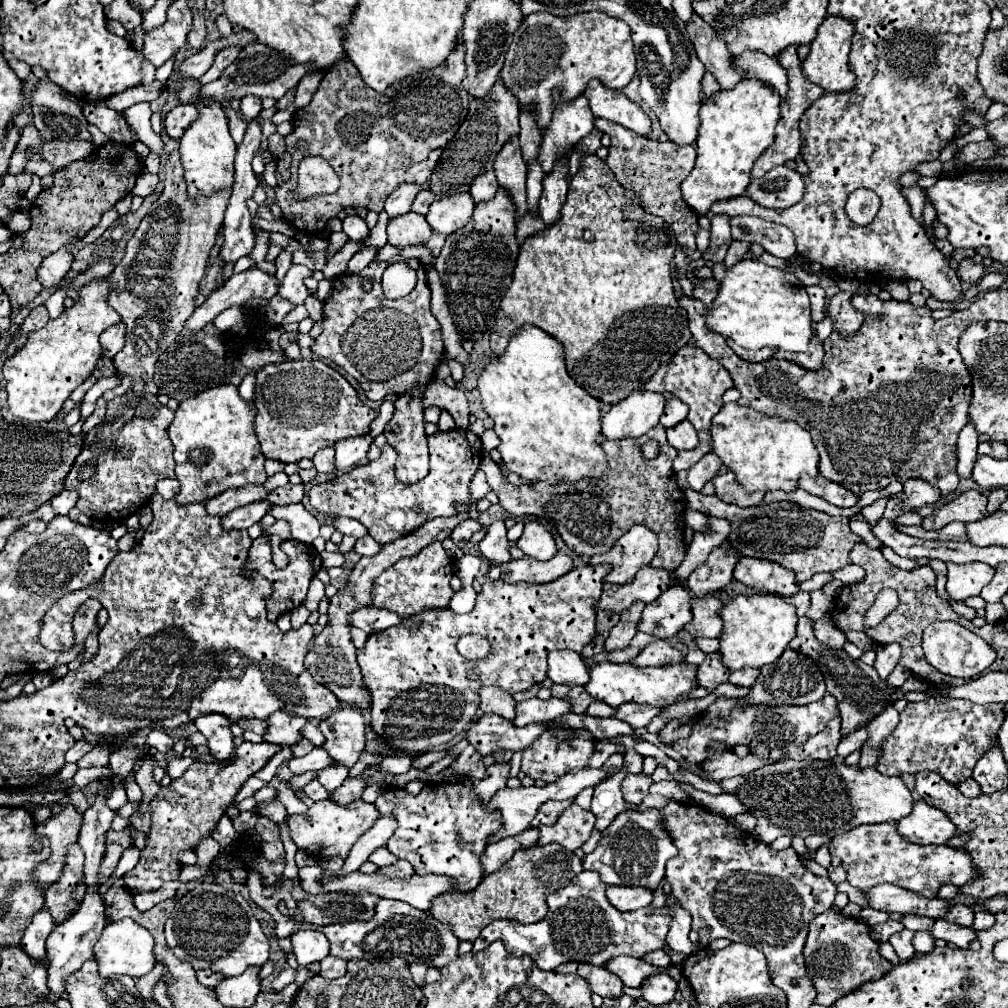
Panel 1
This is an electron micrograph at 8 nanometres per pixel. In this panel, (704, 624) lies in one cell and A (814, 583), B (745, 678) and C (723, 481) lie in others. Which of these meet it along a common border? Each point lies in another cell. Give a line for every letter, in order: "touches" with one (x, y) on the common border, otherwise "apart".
A: apart
B: apart
C: apart

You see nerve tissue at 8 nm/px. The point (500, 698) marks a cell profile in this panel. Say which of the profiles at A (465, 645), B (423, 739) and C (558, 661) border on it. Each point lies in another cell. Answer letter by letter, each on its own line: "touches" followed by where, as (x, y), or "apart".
A: apart
B: touches (494, 686)
C: apart

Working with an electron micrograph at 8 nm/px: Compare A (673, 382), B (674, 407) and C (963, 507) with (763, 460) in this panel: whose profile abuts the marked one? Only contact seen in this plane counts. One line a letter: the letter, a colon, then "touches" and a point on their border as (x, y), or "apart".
A: touches (711, 425)
B: apart
C: apart

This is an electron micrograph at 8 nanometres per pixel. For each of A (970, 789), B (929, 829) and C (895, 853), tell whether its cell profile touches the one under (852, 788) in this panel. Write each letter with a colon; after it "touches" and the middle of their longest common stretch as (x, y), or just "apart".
A: apart
B: touches (908, 813)
C: touches (863, 824)

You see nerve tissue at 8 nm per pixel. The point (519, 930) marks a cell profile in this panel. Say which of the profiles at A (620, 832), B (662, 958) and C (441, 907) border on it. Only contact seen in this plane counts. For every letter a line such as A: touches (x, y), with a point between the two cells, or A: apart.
A: touches (597, 874)
B: touches (653, 950)
C: touches (528, 923)

